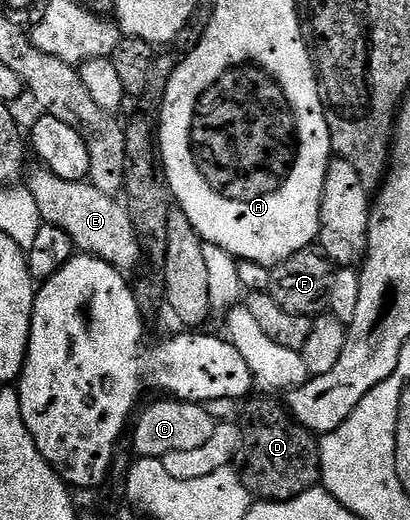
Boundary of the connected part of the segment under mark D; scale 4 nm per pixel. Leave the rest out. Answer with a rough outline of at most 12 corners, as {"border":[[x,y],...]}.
{"border":[[252,399],[245,486],[283,503],[323,479],[318,436],[284,402]]}

